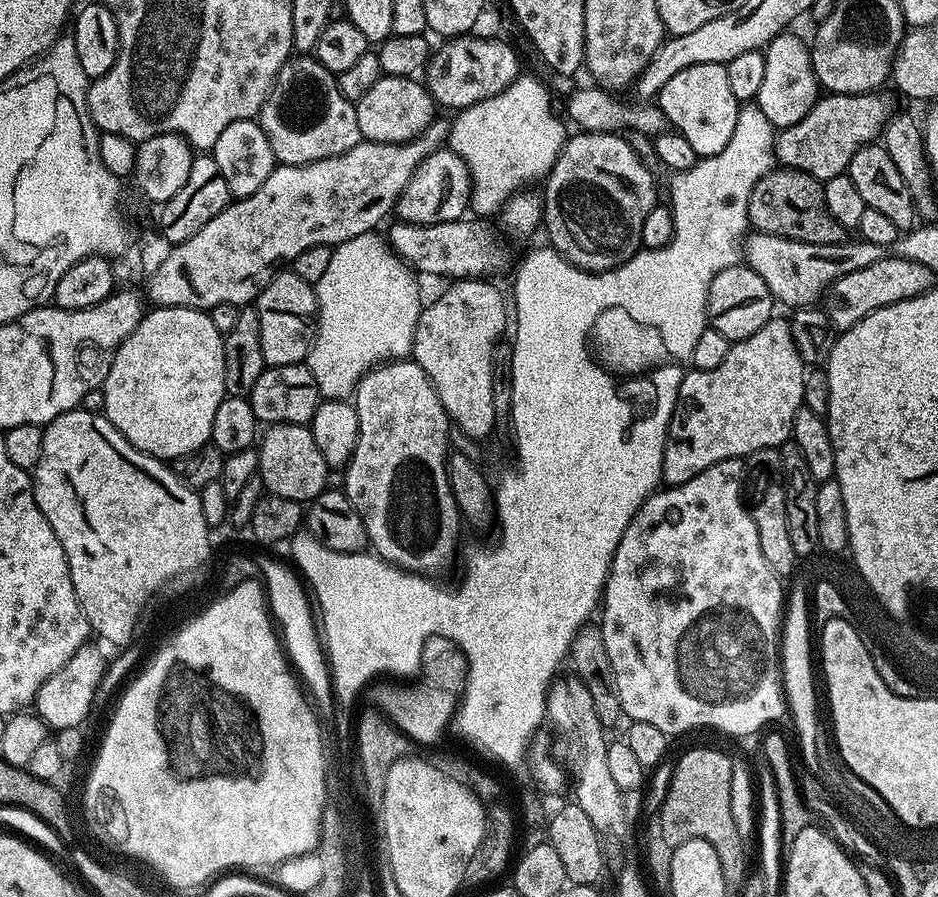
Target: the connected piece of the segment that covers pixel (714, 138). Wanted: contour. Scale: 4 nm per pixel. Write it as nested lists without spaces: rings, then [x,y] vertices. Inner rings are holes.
[[[699,64],[678,70],[658,93],[660,109],[666,114],[669,125],[694,146],[697,157],[716,156],[730,142],[738,122],[741,105],[730,90],[723,64]]]

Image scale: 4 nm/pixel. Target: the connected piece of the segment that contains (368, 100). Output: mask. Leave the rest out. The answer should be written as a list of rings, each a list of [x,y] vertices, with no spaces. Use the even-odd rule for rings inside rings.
[[[381,75],[380,80],[374,82],[374,86],[370,86],[370,90],[366,90],[366,94],[362,94],[360,100],[355,101],[358,130],[364,140],[372,140],[375,144],[405,144],[423,135],[434,119],[434,101],[431,92],[418,81],[419,79],[411,76]]]

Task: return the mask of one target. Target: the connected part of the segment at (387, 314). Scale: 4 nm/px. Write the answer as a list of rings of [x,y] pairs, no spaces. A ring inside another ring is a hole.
[[[375,231],[367,232],[361,236],[350,238],[346,242],[335,245],[332,248],[332,257],[330,258],[330,266],[326,266],[326,274],[322,274],[322,278],[314,285],[316,294],[316,307],[318,309],[314,317],[314,335],[312,337],[312,349],[308,352],[308,359],[306,361],[308,369],[314,374],[314,382],[318,386],[321,397],[324,400],[343,400],[351,397],[355,393],[357,385],[368,372],[373,371],[377,366],[385,362],[395,362],[408,357],[412,354],[412,339],[414,338],[414,330],[416,323],[422,311],[422,303],[420,304],[420,284],[417,273],[405,261],[401,260],[395,252],[392,251],[391,244],[383,235],[376,236]]]

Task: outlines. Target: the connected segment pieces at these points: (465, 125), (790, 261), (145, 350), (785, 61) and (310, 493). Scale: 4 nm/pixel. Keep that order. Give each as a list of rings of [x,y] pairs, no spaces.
[[[527,74],[517,76],[514,83],[508,84],[493,97],[457,111],[454,117],[456,121],[451,121],[446,144],[467,168],[471,180],[470,208],[480,218],[488,218],[491,212],[499,213],[509,200],[527,189],[524,188],[527,184],[532,184],[535,180],[543,181],[552,171],[558,154],[564,148],[565,121],[560,121],[552,113],[552,100],[548,97],[547,90]]]
[[[753,231],[751,235],[742,244],[743,263],[753,268],[762,282],[766,282],[773,301],[780,303],[781,300],[789,310],[811,309],[816,304],[815,300],[823,292],[827,293],[837,280],[882,258],[882,250],[877,244],[859,238],[853,239],[853,244],[807,244],[765,232]]]
[[[159,306],[145,311],[140,318],[140,324],[129,336],[120,343],[112,361],[108,367],[108,373],[102,378],[102,391],[104,393],[103,415],[119,430],[120,433],[138,450],[142,450],[147,456],[157,456],[165,462],[175,462],[179,456],[188,456],[191,452],[199,452],[212,439],[212,427],[214,426],[214,414],[218,414],[218,406],[225,398],[224,375],[226,374],[226,362],[224,361],[224,336],[214,326],[211,315],[199,308],[161,308]]]
[[[785,30],[768,43],[764,52],[766,78],[762,78],[762,90],[758,106],[772,124],[773,129],[783,130],[802,122],[822,95],[820,81],[812,69],[812,54],[807,43],[803,44],[791,31]]]
[[[273,424],[265,427],[258,440],[258,455],[258,475],[271,495],[311,502],[325,491],[327,484],[324,483],[328,480],[330,469],[322,458],[322,450],[318,450],[314,442],[311,427],[303,424]]]

